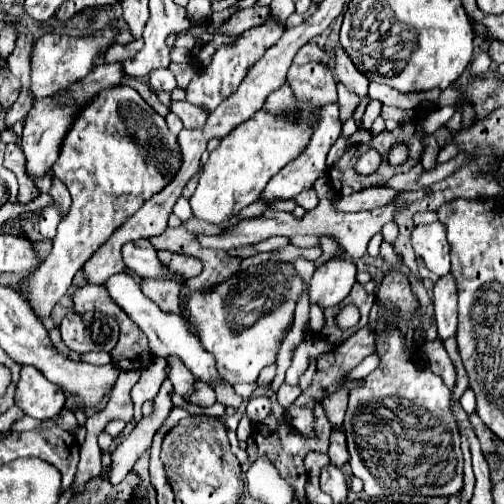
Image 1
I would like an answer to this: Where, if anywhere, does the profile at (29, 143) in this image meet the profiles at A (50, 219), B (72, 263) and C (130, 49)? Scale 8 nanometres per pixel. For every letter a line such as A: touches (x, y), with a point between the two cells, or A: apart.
A: apart
B: touches (73, 120)
C: touches (112, 62)

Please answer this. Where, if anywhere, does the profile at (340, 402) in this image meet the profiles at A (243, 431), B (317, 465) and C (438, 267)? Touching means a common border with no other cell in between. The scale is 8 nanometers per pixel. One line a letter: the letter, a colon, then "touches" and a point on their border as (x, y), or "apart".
A: apart
B: apart
C: apart

